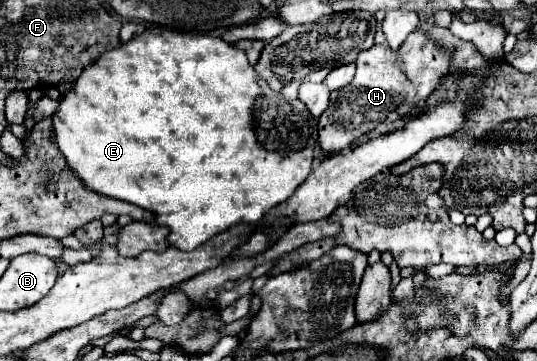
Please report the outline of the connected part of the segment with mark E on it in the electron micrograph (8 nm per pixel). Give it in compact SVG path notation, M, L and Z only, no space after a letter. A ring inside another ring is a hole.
M150 27L142 35L134 37L132 41L108 51L96 63L90 63L80 79L74 81L74 89L68 91L62 101L60 109L52 115L54 119L54 133L56 143L62 155L66 157L68 165L78 173L78 177L92 189L108 197L116 197L120 201L138 205L150 213L154 213L156 225L166 225L170 229L168 243L180 251L192 251L212 235L220 233L238 223L264 223L264 217L272 205L286 201L296 187L310 175L312 161L314 161L314 145L318 143L318 127L316 119L310 115L306 105L298 99L288 101L282 95L274 93L266 81L262 81L254 67L248 63L246 53L234 45L228 45L220 37L208 35L184 35L166 27Z

